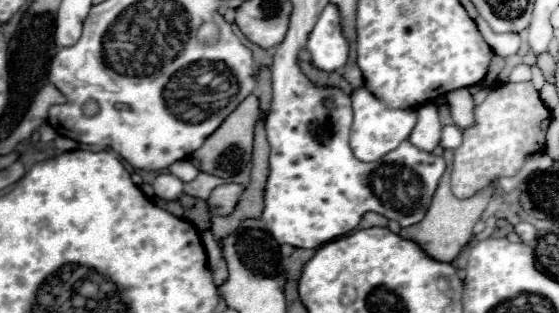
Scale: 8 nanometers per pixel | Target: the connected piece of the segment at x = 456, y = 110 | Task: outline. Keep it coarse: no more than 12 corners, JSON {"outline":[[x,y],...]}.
{"outline":[[469,91],[447,95],[455,125],[471,127],[473,97]]}

